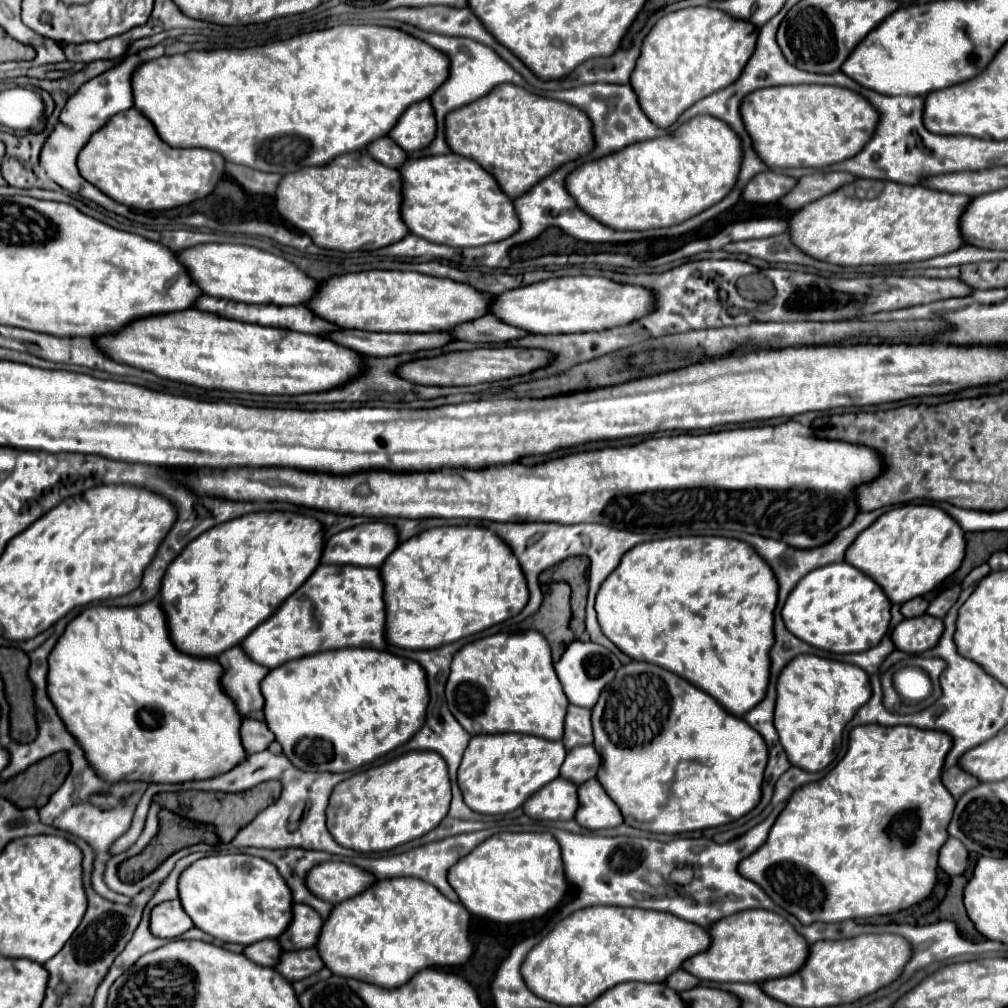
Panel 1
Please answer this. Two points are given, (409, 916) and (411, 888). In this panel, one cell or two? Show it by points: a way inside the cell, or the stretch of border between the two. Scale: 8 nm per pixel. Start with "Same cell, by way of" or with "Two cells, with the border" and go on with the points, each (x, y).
Same cell, by way of (415, 915)

